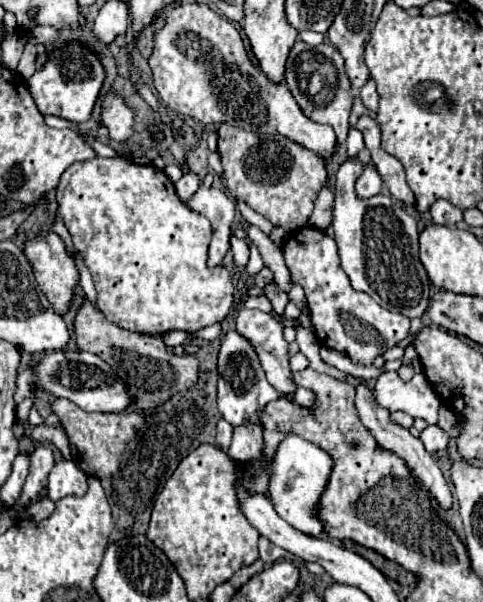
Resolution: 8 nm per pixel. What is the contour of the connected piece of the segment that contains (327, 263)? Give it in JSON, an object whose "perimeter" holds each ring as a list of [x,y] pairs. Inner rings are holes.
{"perimeter":[[[299,228],[289,232],[289,238],[281,246],[285,264],[291,272],[291,282],[301,284],[307,296],[307,308],[311,324],[315,328],[315,338],[327,348],[345,352],[353,362],[371,364],[379,350],[387,350],[409,336],[409,318],[403,314],[393,314],[381,308],[369,294],[351,288],[349,276],[343,272],[337,246],[331,236],[319,228]]]}

